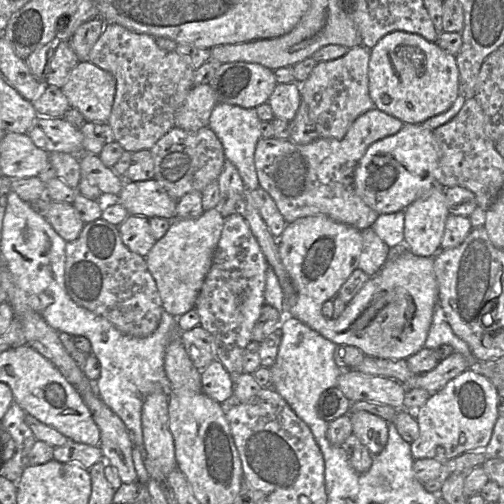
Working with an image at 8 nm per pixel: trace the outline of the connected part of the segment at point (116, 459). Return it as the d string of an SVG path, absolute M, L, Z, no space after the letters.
M96 387L93 391L81 391L79 394L99 428L99 447L103 458L116 469L122 483L137 481L132 459L133 445L126 426L118 415L102 401Z

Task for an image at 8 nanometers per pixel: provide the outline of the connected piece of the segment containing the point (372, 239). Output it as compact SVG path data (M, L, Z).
M371 228L361 230L363 248L358 268L370 277L376 275L388 260L390 247Z

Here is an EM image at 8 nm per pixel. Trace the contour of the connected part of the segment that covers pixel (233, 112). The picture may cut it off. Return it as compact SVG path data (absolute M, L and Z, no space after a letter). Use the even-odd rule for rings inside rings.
M218 103L212 110L208 127L222 143L225 160L231 162L243 180L246 190L260 187L254 163L257 142L262 138L259 129L260 119L255 108L243 108L228 103Z

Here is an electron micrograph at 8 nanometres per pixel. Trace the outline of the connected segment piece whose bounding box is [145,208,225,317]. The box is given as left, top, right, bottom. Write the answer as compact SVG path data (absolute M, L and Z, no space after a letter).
M212 208L195 219L170 220L170 227L165 235L154 243L145 256L148 270L160 294L162 306L168 314L179 317L194 309L204 279L211 267L224 219L216 208Z

